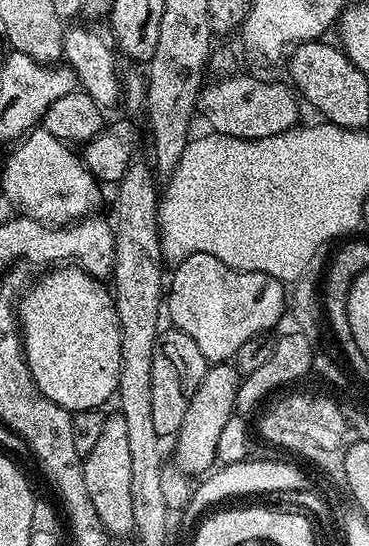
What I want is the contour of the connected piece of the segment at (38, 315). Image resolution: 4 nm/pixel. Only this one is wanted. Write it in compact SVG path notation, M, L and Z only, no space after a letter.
M54 267L43 272L21 294L16 305L22 335L22 352L26 355L36 387L40 387L42 394L52 399L52 403L70 410L71 413L102 409L105 401L109 397L111 400L118 391L120 319L114 306L113 292L102 285L105 284L99 278L77 267Z

